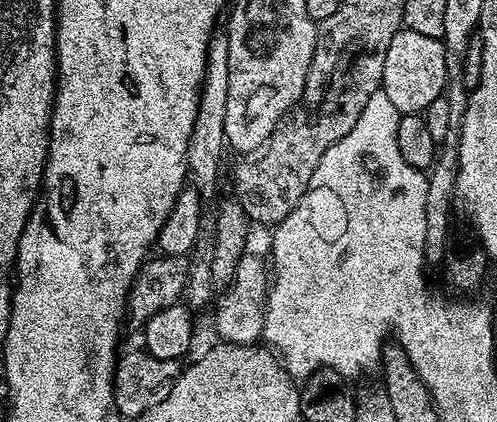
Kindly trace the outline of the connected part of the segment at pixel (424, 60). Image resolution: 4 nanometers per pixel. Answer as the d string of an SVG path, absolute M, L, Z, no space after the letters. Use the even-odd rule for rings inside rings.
M402 27L395 39L391 39L391 47L387 47L387 55L383 59L381 89L387 99L395 103L398 113L424 114L425 109L446 92L449 80L445 46L438 38L419 35L419 31Z

